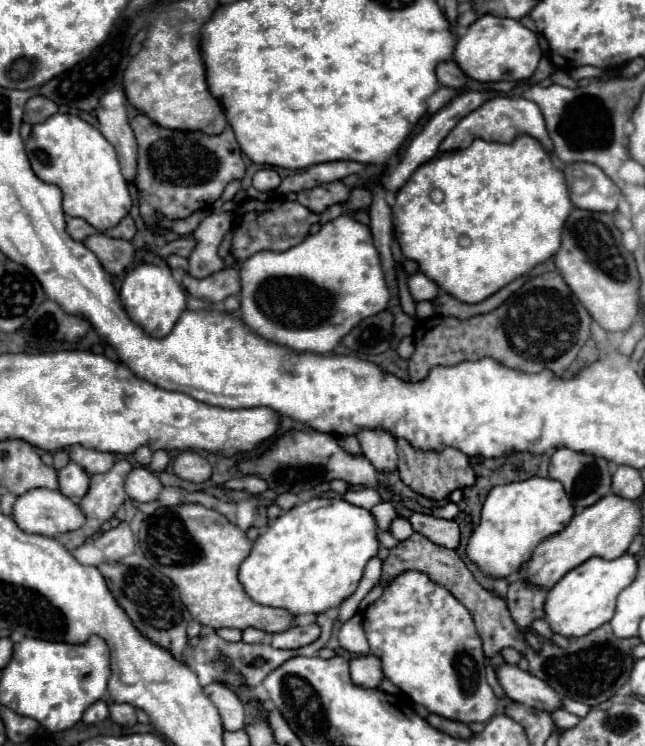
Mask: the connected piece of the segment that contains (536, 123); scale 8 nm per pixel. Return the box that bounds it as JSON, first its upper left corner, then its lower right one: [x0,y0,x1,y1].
[438,97,552,153]

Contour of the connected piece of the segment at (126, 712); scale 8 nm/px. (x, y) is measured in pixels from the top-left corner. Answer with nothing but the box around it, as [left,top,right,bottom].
[110,703,136,725]

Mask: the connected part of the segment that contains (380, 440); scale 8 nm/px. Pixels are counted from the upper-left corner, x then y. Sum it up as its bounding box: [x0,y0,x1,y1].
[358,429,398,471]

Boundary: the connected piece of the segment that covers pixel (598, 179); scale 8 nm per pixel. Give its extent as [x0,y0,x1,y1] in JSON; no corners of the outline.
[564,163,622,213]

